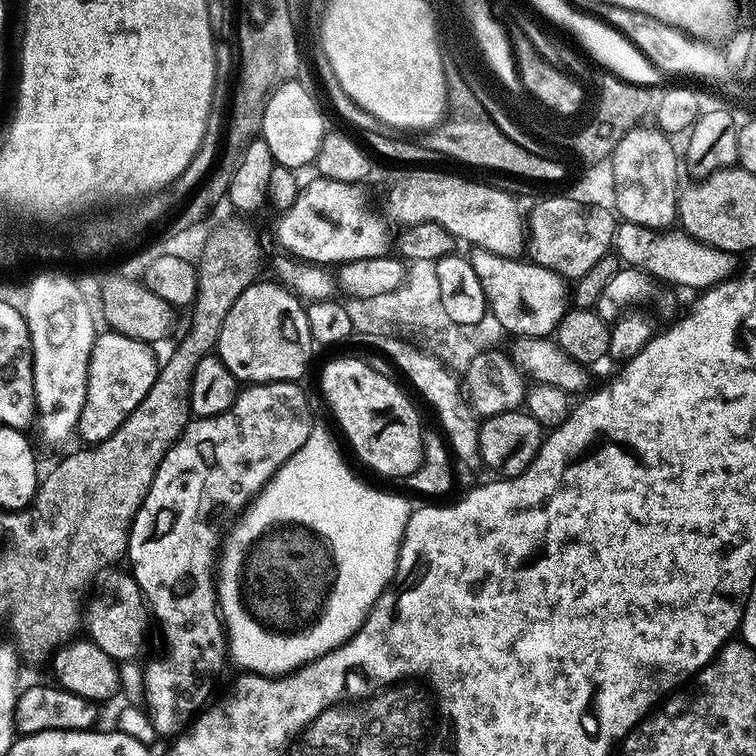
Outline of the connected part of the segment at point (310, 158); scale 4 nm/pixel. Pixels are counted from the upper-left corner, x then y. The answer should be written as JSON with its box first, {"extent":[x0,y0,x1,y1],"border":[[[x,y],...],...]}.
{"extent":[262,79,326,170],"border":[[[299,79],[288,80],[272,90],[266,102],[266,110],[262,118],[262,138],[270,148],[275,163],[283,168],[301,170],[315,161],[318,146],[322,146],[322,138],[326,131],[324,112],[312,92]]]}

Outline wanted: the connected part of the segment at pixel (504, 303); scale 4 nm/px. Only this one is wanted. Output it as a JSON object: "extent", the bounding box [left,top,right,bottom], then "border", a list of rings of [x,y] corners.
{"extent":[470,247,568,336],"border":[[[473,247],[470,261],[482,284],[487,311],[491,319],[517,336],[547,336],[555,333],[568,304],[568,292],[563,277],[529,262],[524,258],[499,256],[485,248]]]}

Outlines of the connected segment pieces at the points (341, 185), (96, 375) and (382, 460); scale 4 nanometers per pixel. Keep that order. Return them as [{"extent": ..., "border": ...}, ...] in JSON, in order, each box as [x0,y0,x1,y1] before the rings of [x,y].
[{"extent":[276,179,390,266],"border":[[[315,179],[305,183],[300,189],[300,197],[279,213],[276,240],[288,251],[285,253],[321,266],[339,266],[349,264],[351,260],[385,255],[387,248],[384,247],[390,244],[390,236],[384,233],[385,221],[368,212],[360,197],[361,189],[346,182]]]},{"extent":[78,330,158,445],"border":[[[104,330],[97,335],[90,350],[88,381],[86,382],[85,405],[82,406],[78,427],[85,445],[101,444],[146,398],[150,386],[154,386],[158,371],[158,359],[147,343],[124,337],[120,333]]]},{"extent":[320,356,424,478],"border":[[[340,356],[332,360],[320,372],[320,388],[324,391],[324,400],[332,411],[338,427],[344,431],[350,447],[356,456],[372,472],[380,476],[400,476],[407,478],[418,470],[422,460],[422,438],[424,432],[420,428],[420,416],[412,405],[412,400],[395,384],[392,376],[383,376],[372,370],[367,359],[356,356]]]}]

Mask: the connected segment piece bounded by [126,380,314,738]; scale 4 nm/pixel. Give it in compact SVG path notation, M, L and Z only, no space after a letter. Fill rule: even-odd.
M273 380L270 384L249 384L243 390L237 391L236 400L222 414L217 416L201 416L193 419L188 427L184 429L184 433L177 438L176 443L172 445L171 450L162 458L162 462L158 466L158 470L154 474L154 482L150 482L150 490L146 494L146 498L142 502L142 506L138 510L132 525L128 531L128 551L126 560L132 563L130 573L140 587L144 603L147 605L147 611L150 613L151 619L160 623L160 632L164 635L164 644L168 647L168 652L161 654L157 660L152 660L147 665L143 665L144 679L144 697L143 707L146 709L150 722L156 731L157 737L175 738L192 723L194 717L209 703L208 695L212 692L212 687L216 684L216 679L220 676L220 671L227 665L230 660L228 650L228 637L224 622L220 614L220 601L217 595L218 585L218 557L222 552L222 534L220 538L220 527L224 523L229 523L228 516L236 518L247 509L248 505L256 499L257 494L268 485L268 479L279 470L282 465L287 462L291 456L299 450L302 442L306 442L306 438L310 438L310 430L314 423L312 412L308 409L308 396L300 389L299 383L291 380Z

